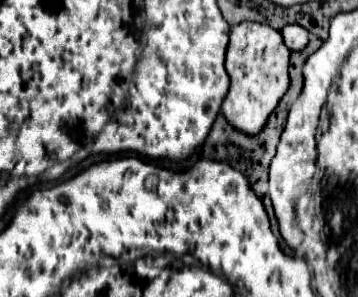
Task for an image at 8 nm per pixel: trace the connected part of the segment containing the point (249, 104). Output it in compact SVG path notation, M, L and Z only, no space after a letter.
M242 21L230 31L230 43L226 51L226 71L230 75L230 91L222 103L222 115L234 129L256 135L264 129L270 113L290 87L288 77L290 49L284 45L280 31L264 23Z

